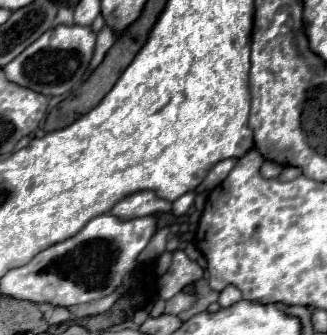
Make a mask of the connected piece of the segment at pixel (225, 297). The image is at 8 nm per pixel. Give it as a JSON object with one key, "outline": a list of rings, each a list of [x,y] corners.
{"outline":[[[226,287],[222,293],[220,293],[220,297],[218,297],[218,303],[220,303],[220,307],[230,307],[232,303],[236,303],[238,299],[242,299],[242,293],[236,289],[236,287]]]}

